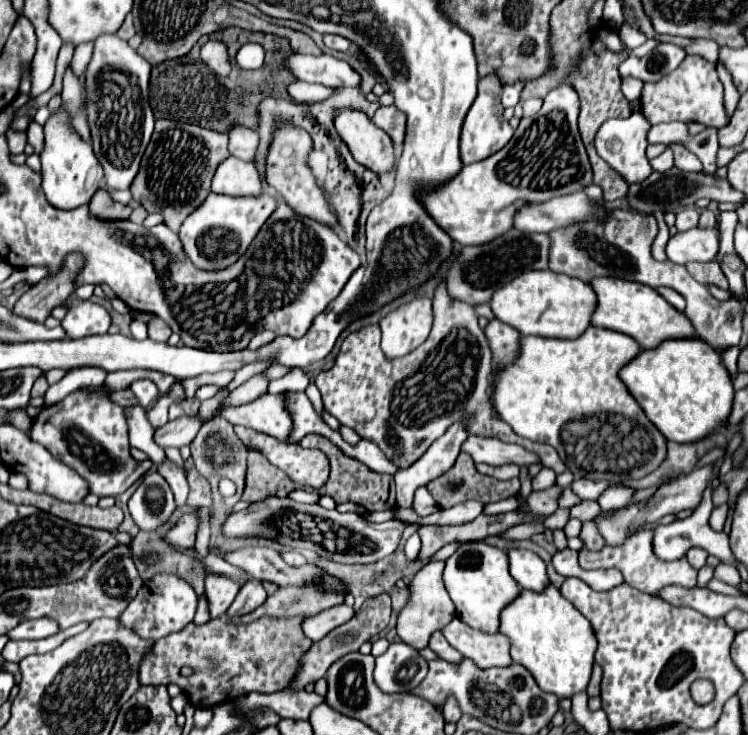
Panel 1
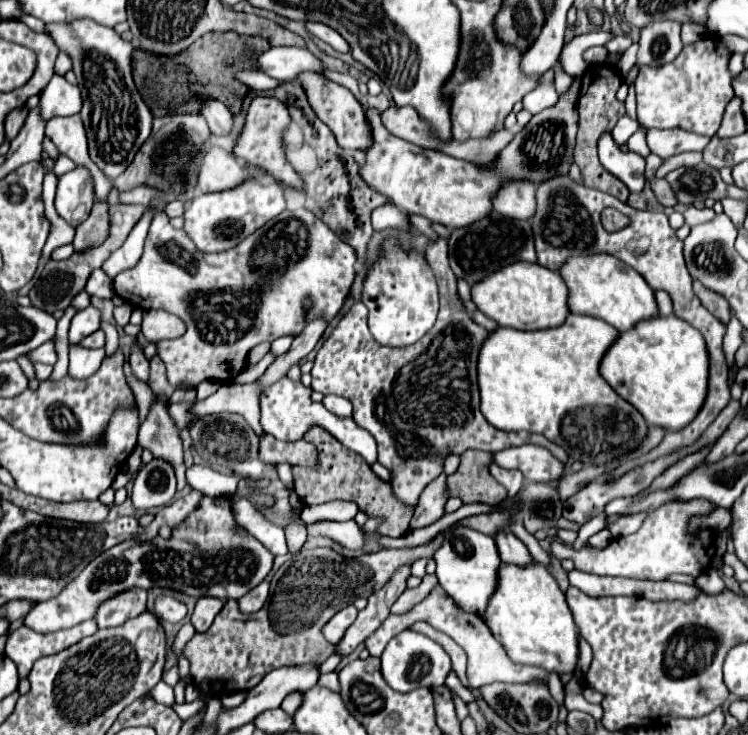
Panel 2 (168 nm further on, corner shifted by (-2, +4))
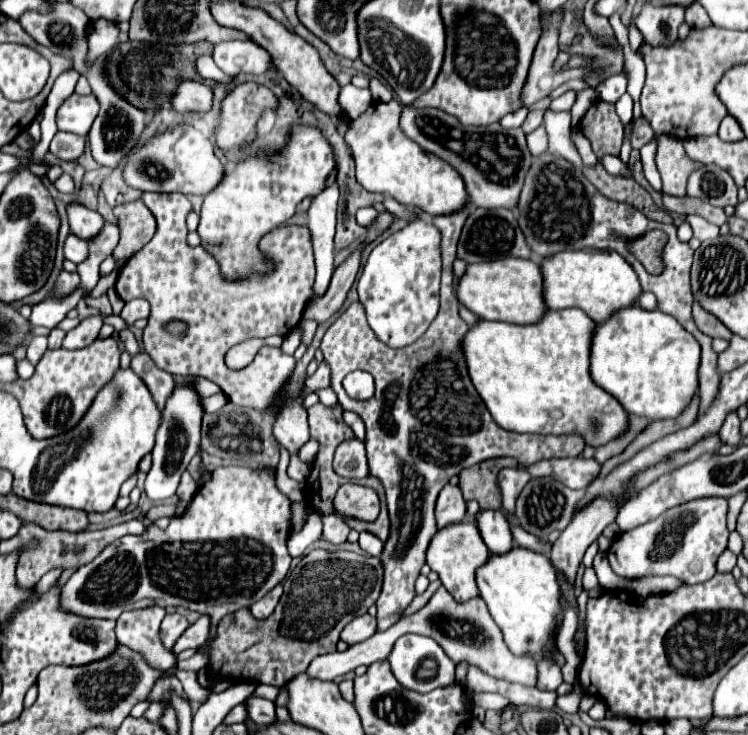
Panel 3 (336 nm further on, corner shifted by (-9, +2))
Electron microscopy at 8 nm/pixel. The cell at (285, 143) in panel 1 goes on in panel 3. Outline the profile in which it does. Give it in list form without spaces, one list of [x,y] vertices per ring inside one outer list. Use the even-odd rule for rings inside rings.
[[[256,82],[236,86],[222,102],[222,120],[216,128],[216,144],[220,150],[244,146],[250,134],[256,134],[256,124],[266,108],[276,110],[278,98]]]

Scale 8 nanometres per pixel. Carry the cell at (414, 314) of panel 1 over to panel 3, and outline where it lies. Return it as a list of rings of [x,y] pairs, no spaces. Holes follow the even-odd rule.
[[[428,220],[410,222],[370,252],[358,280],[358,296],[380,342],[404,348],[428,330],[440,308],[440,270],[440,232]]]

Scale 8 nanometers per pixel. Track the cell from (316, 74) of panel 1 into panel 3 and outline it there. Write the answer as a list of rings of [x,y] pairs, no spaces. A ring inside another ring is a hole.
[[[230,40],[214,46],[212,54],[216,66],[230,74],[266,74],[272,68],[272,56],[254,42]]]

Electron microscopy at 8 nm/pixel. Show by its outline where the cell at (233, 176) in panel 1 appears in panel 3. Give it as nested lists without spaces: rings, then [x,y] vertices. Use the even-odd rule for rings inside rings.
[[[180,124],[148,140],[142,148],[124,160],[124,180],[128,186],[144,192],[182,192],[206,196],[224,178],[224,164],[212,148],[212,138],[202,136],[194,126]]]

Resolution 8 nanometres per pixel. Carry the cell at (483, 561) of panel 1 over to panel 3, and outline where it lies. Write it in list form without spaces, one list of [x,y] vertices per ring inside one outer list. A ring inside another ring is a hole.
[[[462,522],[462,524],[452,524],[448,528],[440,528],[426,552],[426,562],[428,566],[438,572],[444,588],[454,596],[458,602],[468,602],[472,598],[478,598],[478,584],[476,584],[476,570],[488,562],[492,552],[486,548],[480,530],[474,522]]]

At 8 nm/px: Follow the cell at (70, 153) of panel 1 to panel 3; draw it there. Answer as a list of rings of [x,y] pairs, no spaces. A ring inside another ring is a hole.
[[[72,200],[68,206],[66,206],[66,212],[68,212],[68,222],[70,222],[70,230],[88,240],[92,236],[96,236],[104,224],[102,216],[96,212],[96,210],[90,210],[86,208],[84,204],[80,204],[78,200]]]

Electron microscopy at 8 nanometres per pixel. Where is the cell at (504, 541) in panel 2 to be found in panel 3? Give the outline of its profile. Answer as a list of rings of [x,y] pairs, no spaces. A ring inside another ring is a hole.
[[[482,510],[476,516],[484,544],[492,554],[506,554],[514,548],[514,538],[510,524],[502,510]]]

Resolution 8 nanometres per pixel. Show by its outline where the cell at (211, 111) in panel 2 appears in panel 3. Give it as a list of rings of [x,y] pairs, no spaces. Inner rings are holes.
[[[184,82],[180,84],[176,96],[172,98],[172,106],[182,114],[192,112],[210,112],[214,102],[214,92],[206,84],[200,82]]]

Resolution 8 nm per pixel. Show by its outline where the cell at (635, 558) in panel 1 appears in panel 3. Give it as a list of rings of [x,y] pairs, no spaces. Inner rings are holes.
[[[704,498],[680,504],[662,516],[622,532],[606,552],[612,570],[622,578],[676,576],[686,584],[700,584],[716,574],[716,560],[726,550],[728,504],[724,498]]]

